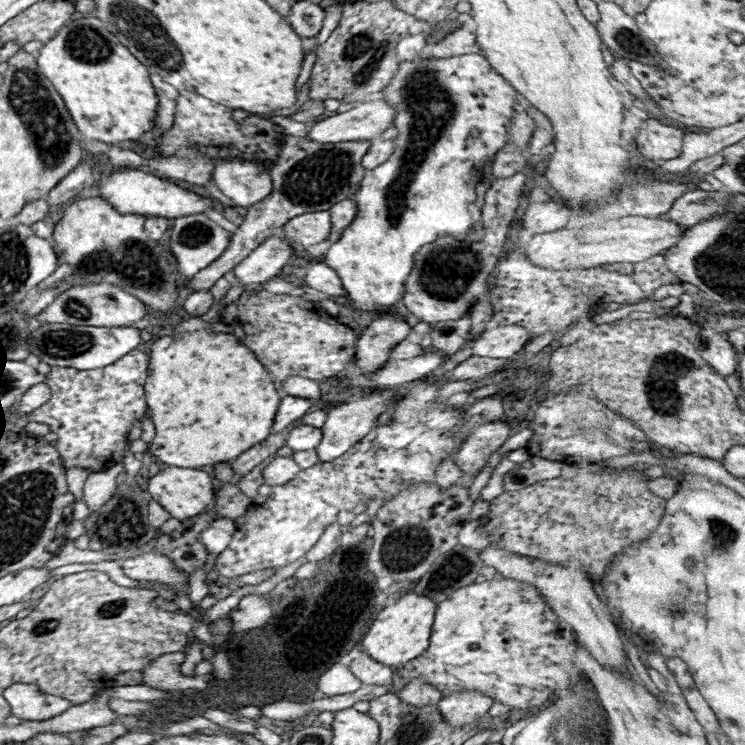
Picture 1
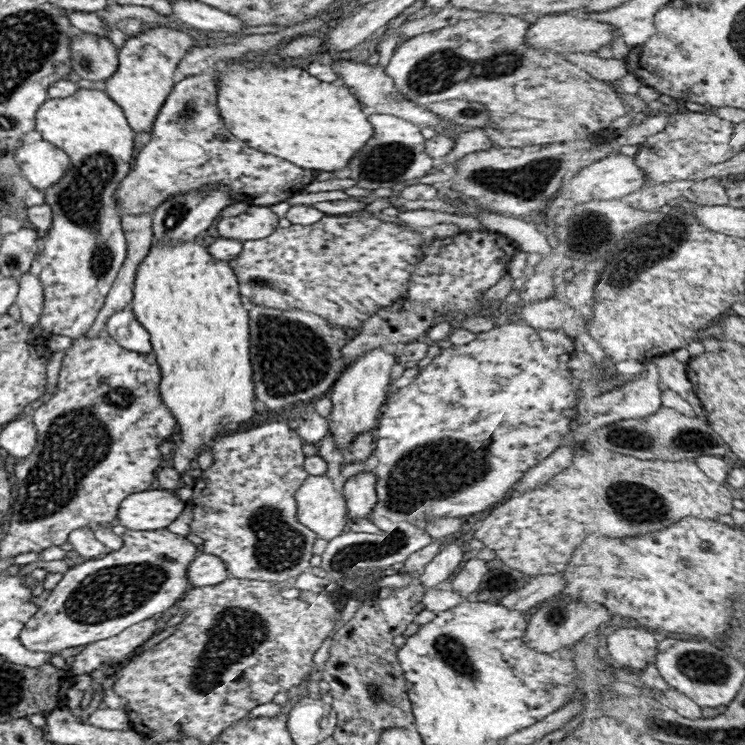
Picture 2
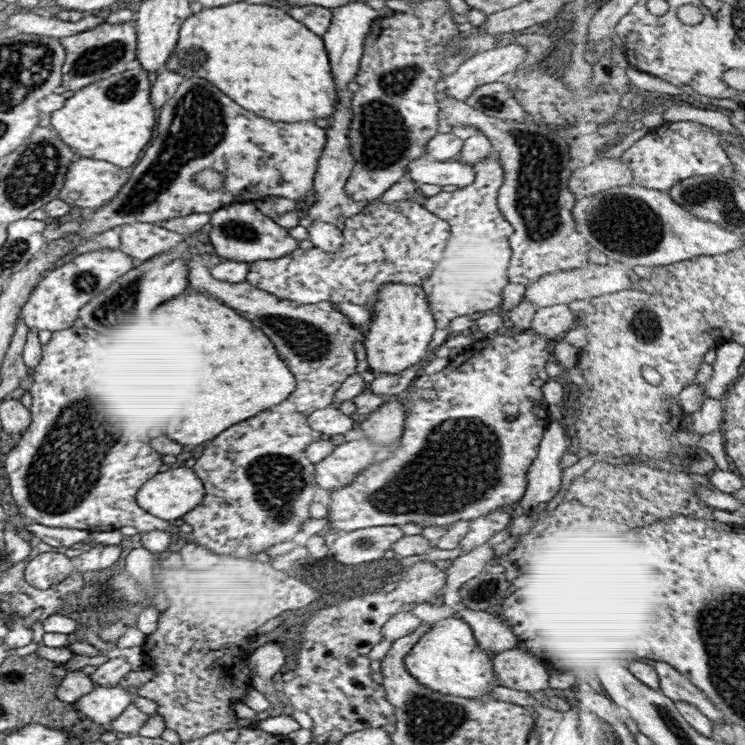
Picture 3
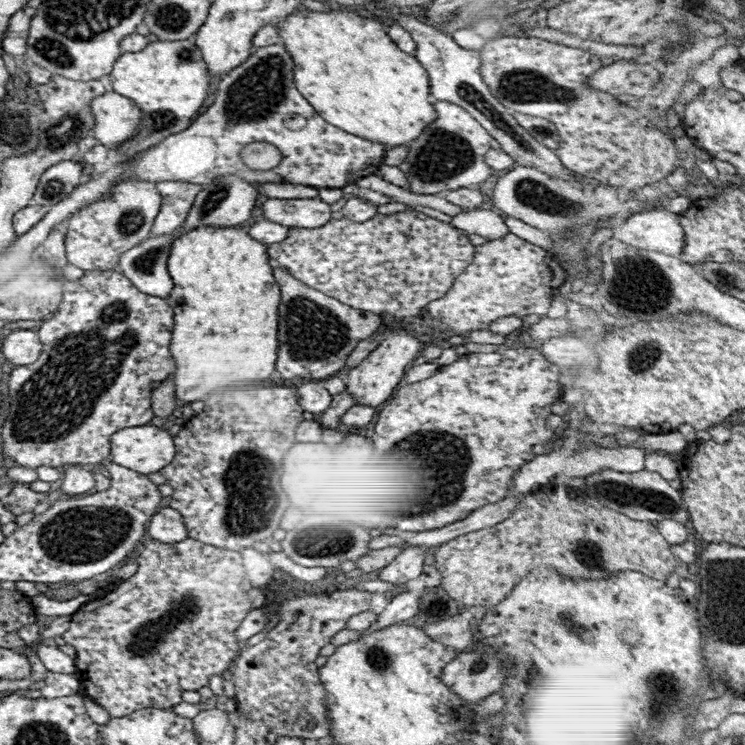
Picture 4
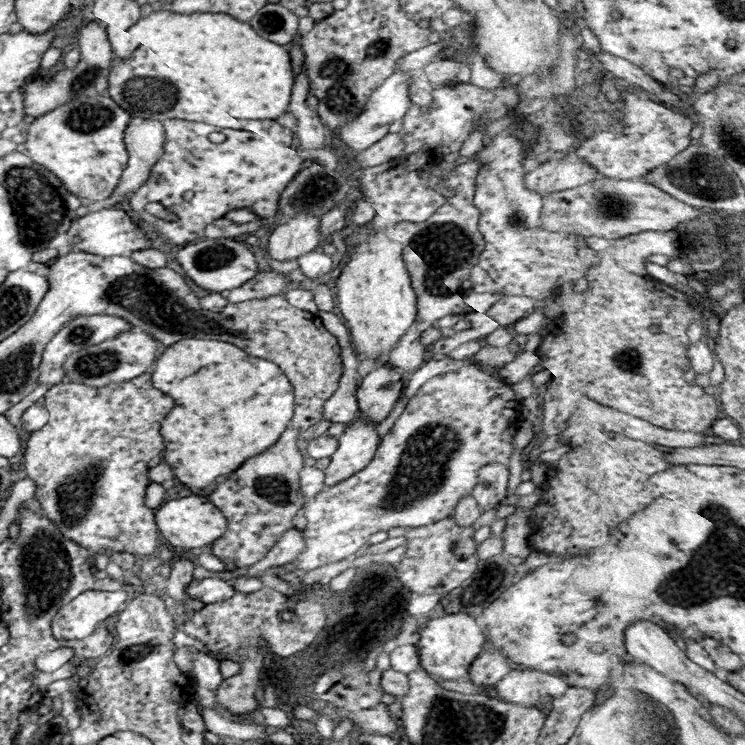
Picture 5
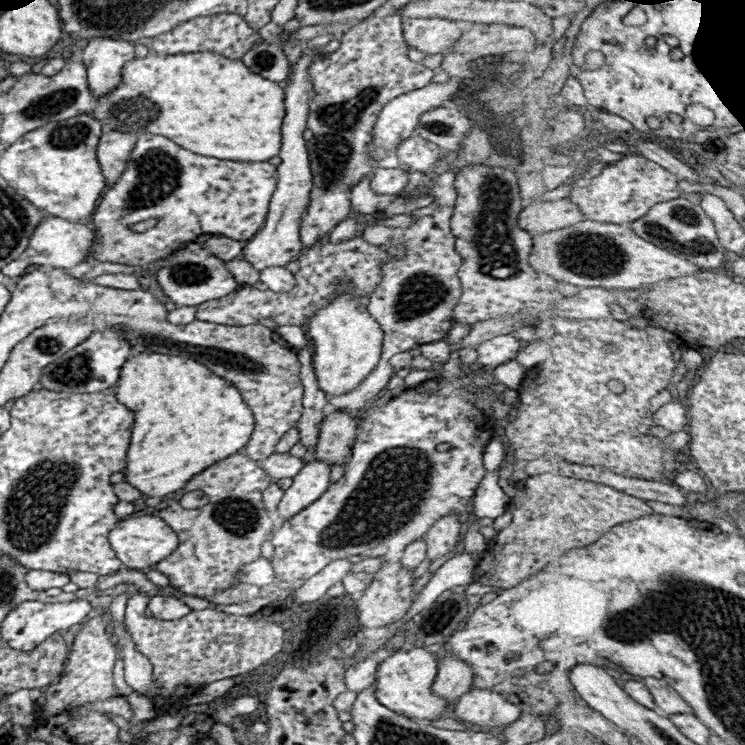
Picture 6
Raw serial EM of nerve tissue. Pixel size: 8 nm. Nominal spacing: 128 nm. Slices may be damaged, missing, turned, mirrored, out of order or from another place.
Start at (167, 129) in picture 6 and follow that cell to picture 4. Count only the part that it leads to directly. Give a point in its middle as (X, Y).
(347, 69)

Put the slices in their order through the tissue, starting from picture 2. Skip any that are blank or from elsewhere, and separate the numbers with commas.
2, 4, 3, 6, 5, 1

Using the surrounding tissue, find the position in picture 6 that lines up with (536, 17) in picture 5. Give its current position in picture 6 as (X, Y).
(525, 64)

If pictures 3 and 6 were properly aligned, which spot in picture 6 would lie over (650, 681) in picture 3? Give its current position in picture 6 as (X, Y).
(636, 696)

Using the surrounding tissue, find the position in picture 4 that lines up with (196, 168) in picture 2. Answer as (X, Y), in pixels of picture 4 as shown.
(263, 135)

